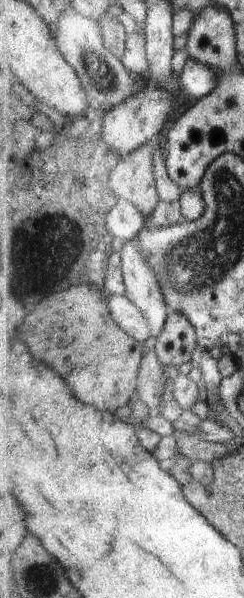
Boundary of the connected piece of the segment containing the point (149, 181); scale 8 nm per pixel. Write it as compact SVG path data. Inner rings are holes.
M146 144L127 154L115 167L110 186L118 197L135 201L139 208L151 218L160 200L156 179L156 154L164 152L160 144Z

